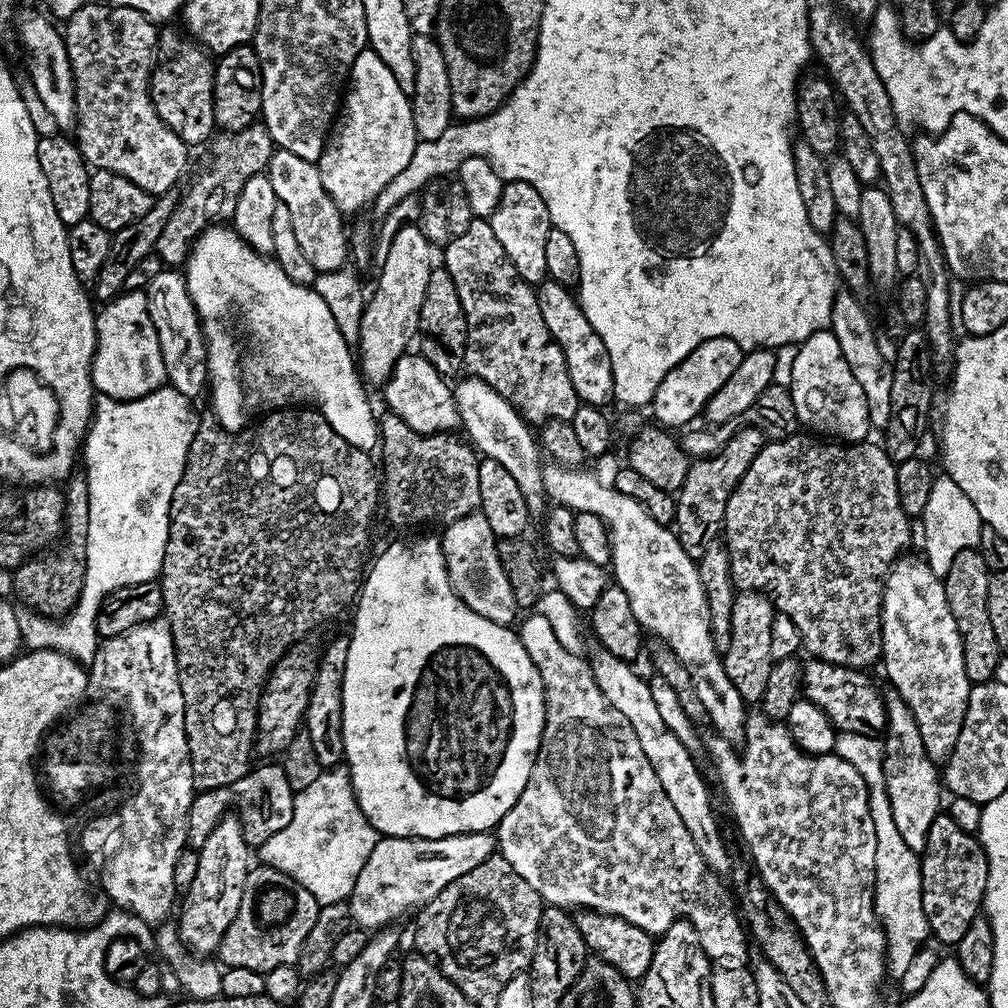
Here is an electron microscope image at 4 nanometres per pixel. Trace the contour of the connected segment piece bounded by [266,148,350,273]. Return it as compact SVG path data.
M276 148L268 163L266 175L270 178L270 186L274 186L277 201L284 204L286 210L290 210L294 234L317 273L343 269L350 260L350 236L346 224L344 228L345 217L330 194L326 194L326 186L322 186L319 167L311 160L298 158L298 154L290 154L290 150Z

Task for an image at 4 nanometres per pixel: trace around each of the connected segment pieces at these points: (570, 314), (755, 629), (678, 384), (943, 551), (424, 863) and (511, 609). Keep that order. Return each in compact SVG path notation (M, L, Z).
M549 279L536 288L538 306L542 310L542 322L546 322L546 330L550 330L566 358L566 370L581 404L604 408L614 400L614 374L610 354L606 350L606 342L602 342L594 326L590 326L586 314L580 308L579 299L568 292L571 291L565 285Z
M740 592L734 602L734 614L730 616L730 646L723 649L724 669L730 674L730 682L745 702L760 702L769 681L774 663L770 650L770 630L776 617L776 607L762 592Z
M729 336L710 338L699 344L681 364L674 366L674 370L666 374L666 378L662 378L650 405L650 411L656 415L655 423L668 430L677 430L680 427L683 429L691 425L691 420L703 413L710 397L722 390L726 378L730 378L730 374L738 370L745 355L745 349L740 348L738 342L734 342Z
M947 474L937 475L933 479L930 499L926 502L926 510L920 517L920 523L924 532L925 557L934 574L940 579L949 573L950 564L954 562L959 551L979 547L981 530L984 527L974 502L970 502L970 498L962 493L958 484Z
M491 831L463 832L442 838L380 836L366 864L357 874L347 901L346 907L352 911L351 923L365 930L387 929L391 920L429 904L443 888L454 882L454 878L470 874L474 866L482 866L482 862L486 862L497 848L497 837Z
M477 510L449 523L443 530L444 561L458 598L470 606L470 610L482 614L482 618L511 625L517 619L518 609L514 594L510 594L510 582L506 582L506 570L502 570L502 562L498 558L498 537L494 530L490 530L490 522L486 522L484 515Z

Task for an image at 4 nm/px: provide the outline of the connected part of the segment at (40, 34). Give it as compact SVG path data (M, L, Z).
M40 12L19 13L14 24L15 35L20 35L20 44L28 55L28 76L31 86L38 90L38 98L50 110L57 129L72 130L76 127L76 83L70 66L68 51L64 45L64 33L55 28Z

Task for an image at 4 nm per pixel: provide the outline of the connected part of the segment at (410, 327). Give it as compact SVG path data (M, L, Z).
M415 223L398 229L386 252L374 294L365 303L358 341L360 364L365 376L377 386L387 383L393 366L409 349L411 336L419 333L422 298L426 298L426 282L430 282L434 267L432 252L433 245Z

